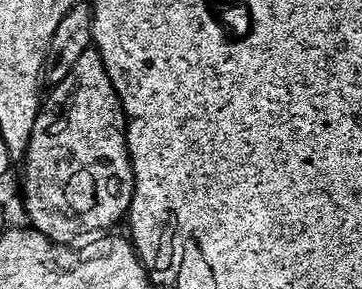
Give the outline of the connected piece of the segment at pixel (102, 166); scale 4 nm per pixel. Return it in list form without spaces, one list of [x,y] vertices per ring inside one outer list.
[[[93,46],[86,48],[84,54],[76,58],[72,70],[68,70],[61,82],[53,85],[49,91],[41,101],[38,117],[28,138],[26,154],[20,164],[22,204],[26,207],[27,218],[30,219],[27,220],[29,227],[35,228],[55,244],[73,245],[87,234],[113,229],[110,227],[130,211],[134,193],[134,171],[126,145],[127,118],[112,86],[112,78],[108,78],[108,70],[104,70],[104,62]]]

